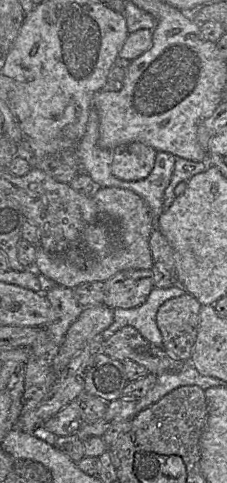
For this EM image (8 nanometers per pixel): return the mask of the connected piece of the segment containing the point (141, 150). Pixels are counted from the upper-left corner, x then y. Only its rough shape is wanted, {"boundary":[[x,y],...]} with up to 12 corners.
{"boundary":[[140,142],[113,150],[112,174],[140,181],[157,151]]}

